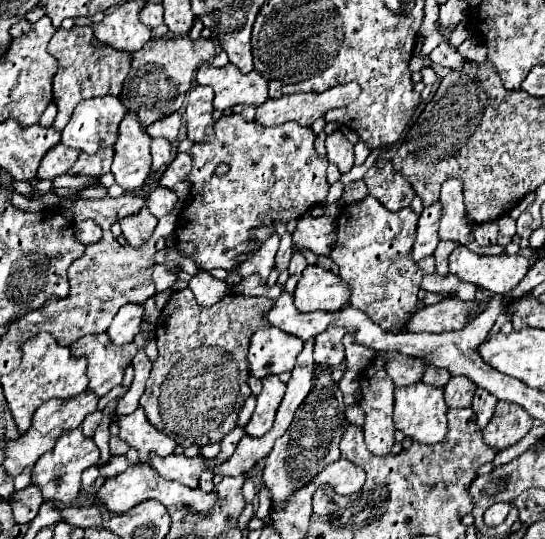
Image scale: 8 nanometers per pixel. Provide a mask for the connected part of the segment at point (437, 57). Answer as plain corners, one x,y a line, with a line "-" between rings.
443,39
441,45
431,51
429,59
431,59
431,63
443,65
443,67
449,67
449,69
459,69
459,67
463,67
463,63
465,63
463,57
457,53
457,49
453,49
453,47
447,43
447,39

